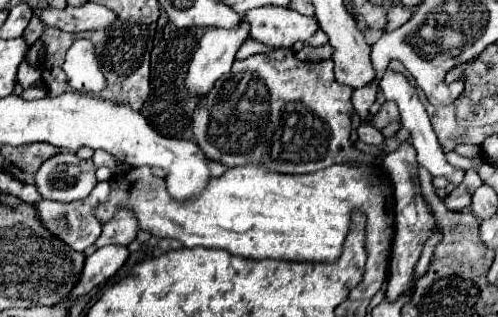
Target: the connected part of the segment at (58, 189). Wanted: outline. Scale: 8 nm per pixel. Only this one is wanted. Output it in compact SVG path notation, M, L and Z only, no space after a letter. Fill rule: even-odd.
M61 149L55 157L49 157L43 167L39 167L39 171L35 173L35 187L39 191L39 195L43 199L49 199L49 201L61 201L61 203L69 203L73 199L79 199L79 197L87 197L91 193L91 189L97 185L97 179L95 179L95 165L91 159L79 159L75 153L71 151L65 151ZM69 165L77 165L79 167L79 173L75 177L71 177L67 173Z

